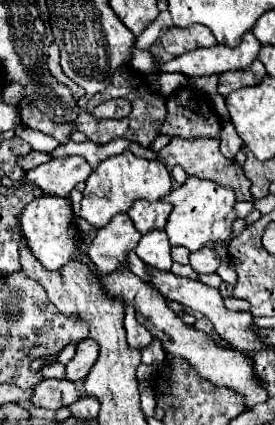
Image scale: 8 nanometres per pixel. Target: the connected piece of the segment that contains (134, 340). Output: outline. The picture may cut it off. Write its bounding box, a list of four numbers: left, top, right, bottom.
[124,305,152,349]

